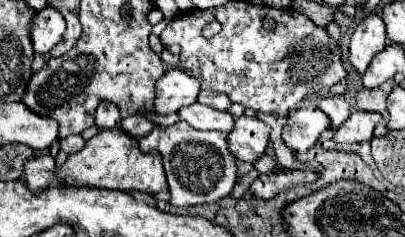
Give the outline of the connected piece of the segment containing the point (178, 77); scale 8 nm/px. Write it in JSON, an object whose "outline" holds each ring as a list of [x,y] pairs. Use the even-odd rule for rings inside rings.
{"outline":[[[171,68],[161,80],[155,82],[155,98],[153,108],[157,114],[171,114],[177,112],[181,106],[189,106],[197,100],[199,94],[197,78],[187,74],[185,70]]]}

